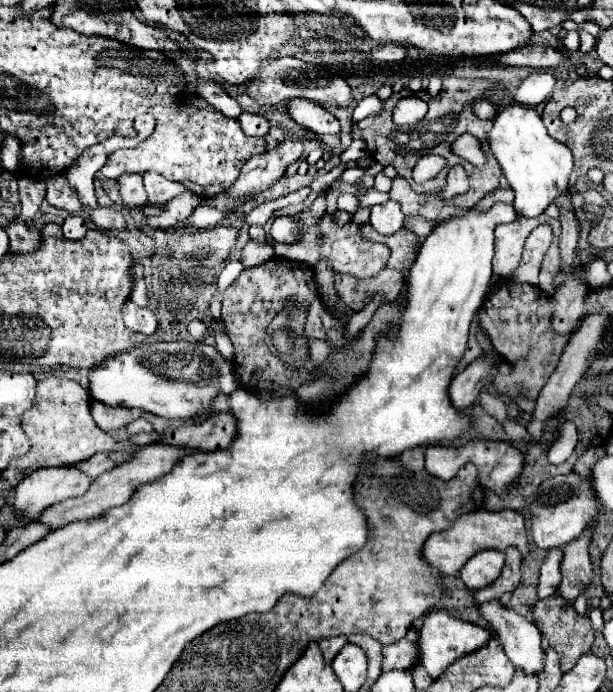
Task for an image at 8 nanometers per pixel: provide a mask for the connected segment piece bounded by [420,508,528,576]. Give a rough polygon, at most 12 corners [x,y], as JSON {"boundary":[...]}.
{"boundary":[[474,510],[434,532],[420,556],[454,576],[480,550],[528,552],[524,516]]}

